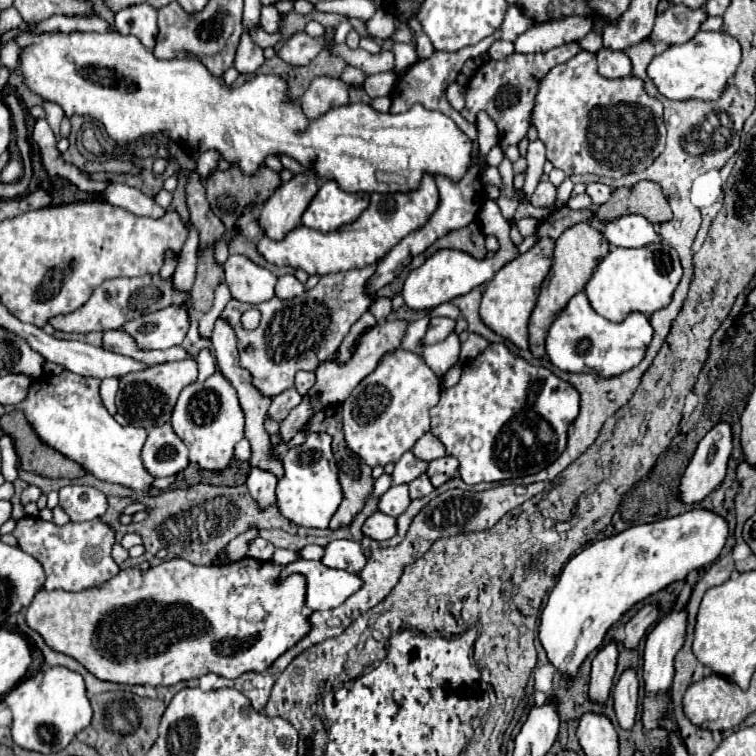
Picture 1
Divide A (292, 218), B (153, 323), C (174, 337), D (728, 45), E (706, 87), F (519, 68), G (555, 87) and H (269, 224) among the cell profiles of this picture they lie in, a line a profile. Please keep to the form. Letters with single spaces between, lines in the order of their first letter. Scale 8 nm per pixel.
A H
B C
D E
F
G

